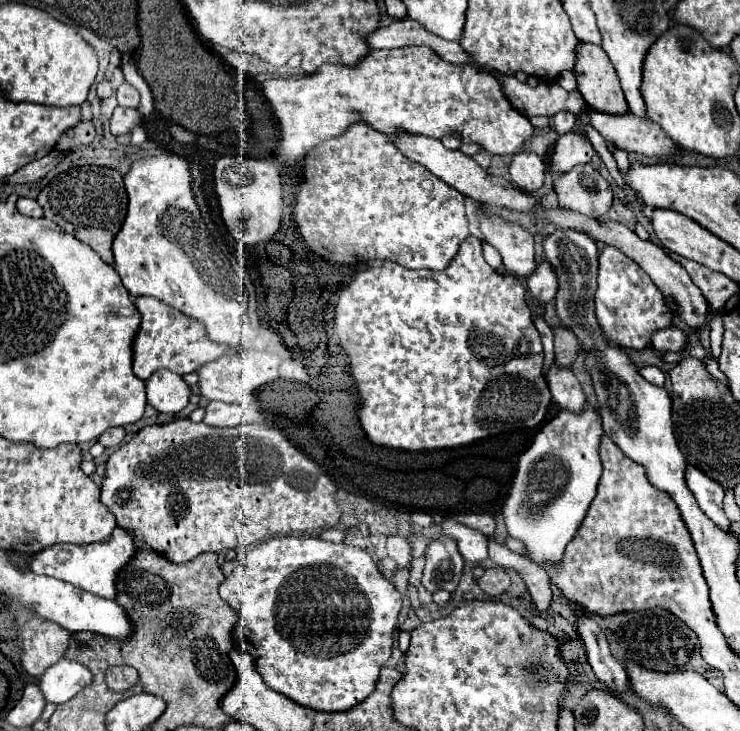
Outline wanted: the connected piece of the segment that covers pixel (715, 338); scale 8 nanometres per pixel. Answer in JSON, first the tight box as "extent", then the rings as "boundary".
{"extent":[710,317,723,361],"boundary":[[[711,317],[710,320],[710,343],[711,351],[714,359],[718,361],[721,354],[721,345],[723,339],[723,318],[722,317]]]}

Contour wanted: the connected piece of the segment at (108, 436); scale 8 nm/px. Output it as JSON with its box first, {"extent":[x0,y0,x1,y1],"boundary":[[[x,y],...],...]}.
{"extent":[97,427,125,447],"boundary":[[[113,427],[113,429],[107,429],[103,435],[99,435],[97,441],[99,441],[103,447],[117,447],[117,445],[123,441],[123,437],[125,437],[123,427]]]}

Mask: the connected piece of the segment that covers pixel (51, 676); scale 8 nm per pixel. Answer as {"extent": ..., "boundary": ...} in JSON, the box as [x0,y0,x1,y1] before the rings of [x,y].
{"extent":[39,659,91,703],"boundary":[[[61,659],[51,665],[39,679],[45,703],[65,703],[91,683],[91,671],[77,661]]]}

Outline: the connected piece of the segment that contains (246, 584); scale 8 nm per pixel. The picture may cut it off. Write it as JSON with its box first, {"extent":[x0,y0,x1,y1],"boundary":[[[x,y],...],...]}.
{"extent":[219,537,401,711],"boundary":[[[275,537],[269,539],[257,547],[253,547],[247,557],[235,567],[233,575],[227,577],[219,585],[219,595],[225,603],[229,603],[237,613],[239,613],[239,627],[235,631],[237,637],[237,647],[249,655],[253,655],[255,667],[263,675],[265,683],[275,689],[285,693],[289,699],[293,699],[299,705],[317,709],[317,711],[347,711],[355,705],[359,705],[363,699],[367,699],[377,685],[379,671],[391,657],[391,647],[393,647],[393,629],[397,625],[397,615],[401,611],[401,593],[393,587],[393,583],[379,571],[377,563],[371,559],[371,555],[365,549],[359,549],[355,545],[347,543],[329,543],[319,537]]]}

